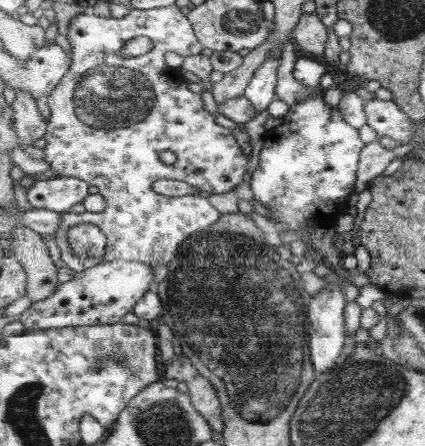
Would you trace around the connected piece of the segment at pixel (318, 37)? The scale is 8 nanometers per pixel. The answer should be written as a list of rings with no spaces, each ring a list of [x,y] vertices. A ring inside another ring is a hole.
[[[314,12],[301,17],[292,37],[301,50],[314,56],[324,56],[330,32],[328,26]]]

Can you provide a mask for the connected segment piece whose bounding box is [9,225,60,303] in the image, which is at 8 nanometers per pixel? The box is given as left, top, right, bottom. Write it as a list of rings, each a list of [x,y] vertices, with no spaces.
[[[16,225],[11,248],[13,256],[22,261],[27,272],[27,294],[31,302],[47,300],[59,287],[59,268],[49,256],[43,236],[29,226]]]

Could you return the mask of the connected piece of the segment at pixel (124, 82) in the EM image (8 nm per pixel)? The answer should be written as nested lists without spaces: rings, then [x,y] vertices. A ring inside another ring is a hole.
[[[177,4],[151,10],[132,9],[126,18],[103,18],[95,14],[80,14],[69,17],[67,38],[72,46],[72,65],[70,71],[51,93],[51,118],[48,119],[48,131],[44,136],[47,142],[43,151],[45,160],[51,164],[59,177],[75,177],[87,181],[99,188],[107,200],[107,209],[101,213],[85,210],[80,214],[63,213],[61,225],[57,230],[56,242],[61,250],[61,259],[71,268],[75,268],[77,257],[69,245],[69,230],[79,224],[95,224],[107,236],[108,246],[104,262],[116,260],[138,260],[152,267],[169,266],[177,258],[179,250],[197,232],[206,231],[219,222],[215,212],[201,212],[199,202],[167,197],[155,192],[154,183],[158,180],[183,180],[199,191],[211,194],[225,194],[235,190],[245,182],[249,158],[243,154],[237,138],[231,129],[218,122],[214,113],[205,110],[201,92],[189,90],[187,82],[182,82],[179,68],[165,64],[165,54],[176,52],[182,57],[193,56],[203,52],[204,44],[198,39],[194,25],[188,16],[181,12]],[[135,36],[147,36],[154,47],[145,54],[125,58],[121,50]],[[170,150],[176,154],[174,164],[167,165],[161,161],[159,154]]]

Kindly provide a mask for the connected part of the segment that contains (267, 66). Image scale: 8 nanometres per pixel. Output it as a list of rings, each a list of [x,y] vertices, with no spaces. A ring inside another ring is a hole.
[[[267,57],[267,60],[257,69],[252,81],[244,94],[255,105],[259,112],[267,110],[269,104],[277,98],[278,70],[281,57]]]

